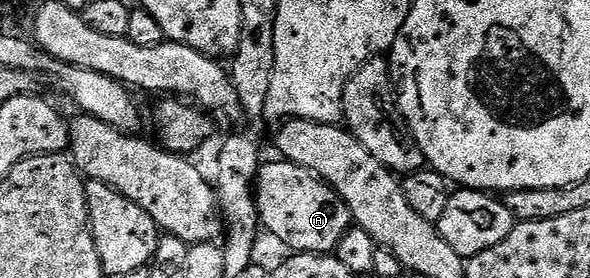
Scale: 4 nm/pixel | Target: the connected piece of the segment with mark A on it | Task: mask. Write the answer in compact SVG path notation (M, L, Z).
M266 161L255 185L260 225L270 230L290 251L298 254L333 254L354 225L345 201L317 174L294 162Z

